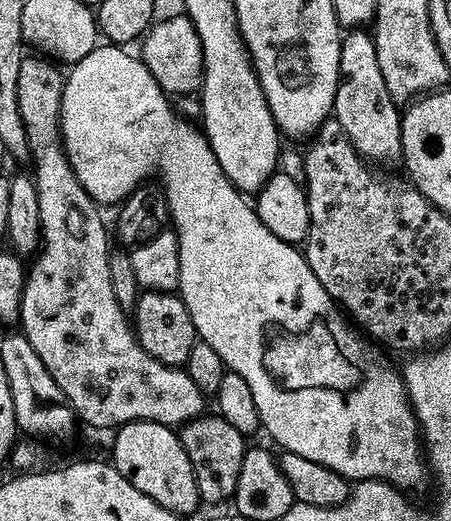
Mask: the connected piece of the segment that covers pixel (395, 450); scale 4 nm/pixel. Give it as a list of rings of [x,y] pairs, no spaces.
[[[98,46],[91,54],[87,54],[87,58],[72,65],[65,76],[65,89],[61,103],[61,143],[65,145],[65,152],[69,155],[69,165],[75,170],[75,178],[79,178],[83,190],[87,190],[87,194],[98,206],[106,206],[105,204],[117,206],[125,201],[140,184],[156,177],[161,189],[165,191],[171,228],[176,232],[179,242],[181,301],[185,303],[191,314],[191,322],[195,326],[200,343],[211,346],[211,350],[219,354],[226,369],[239,374],[239,378],[243,378],[243,382],[251,386],[251,394],[255,397],[255,410],[259,410],[261,428],[278,444],[278,449],[291,454],[300,454],[303,458],[311,458],[311,462],[319,462],[319,466],[327,466],[327,470],[335,470],[335,474],[344,476],[350,482],[384,480],[406,494],[423,491],[428,486],[429,480],[431,484],[431,469],[423,451],[421,429],[417,426],[417,415],[413,413],[413,407],[409,404],[409,391],[405,388],[402,373],[398,369],[397,372],[393,369],[392,362],[384,356],[386,353],[376,343],[365,344],[366,337],[350,323],[346,313],[342,311],[336,300],[330,298],[327,290],[323,290],[319,278],[315,278],[304,255],[294,245],[275,238],[275,234],[271,234],[271,230],[263,226],[263,222],[257,217],[256,207],[250,201],[248,204],[245,201],[248,199],[229,181],[227,174],[223,174],[223,166],[219,166],[219,158],[215,158],[204,131],[198,125],[196,128],[193,125],[195,123],[178,113],[170,97],[152,76],[148,66],[134,53],[133,56],[129,50],[121,46]]]

